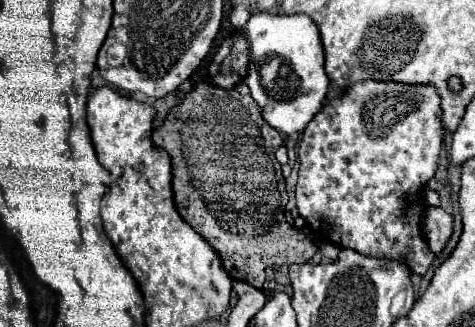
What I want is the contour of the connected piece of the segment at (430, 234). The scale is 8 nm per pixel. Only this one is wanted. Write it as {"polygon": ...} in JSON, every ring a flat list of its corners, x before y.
{"polygon":[[426,208,422,218,422,232,430,250,440,254,452,234,452,216,442,208]]}

